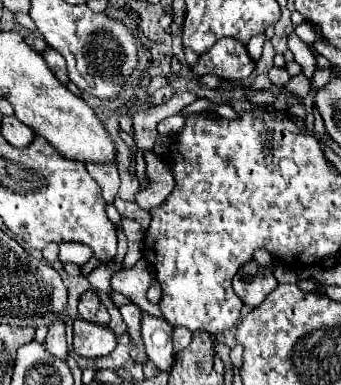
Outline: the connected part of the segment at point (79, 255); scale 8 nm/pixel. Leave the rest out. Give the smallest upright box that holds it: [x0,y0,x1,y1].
[59,242,93,266]

